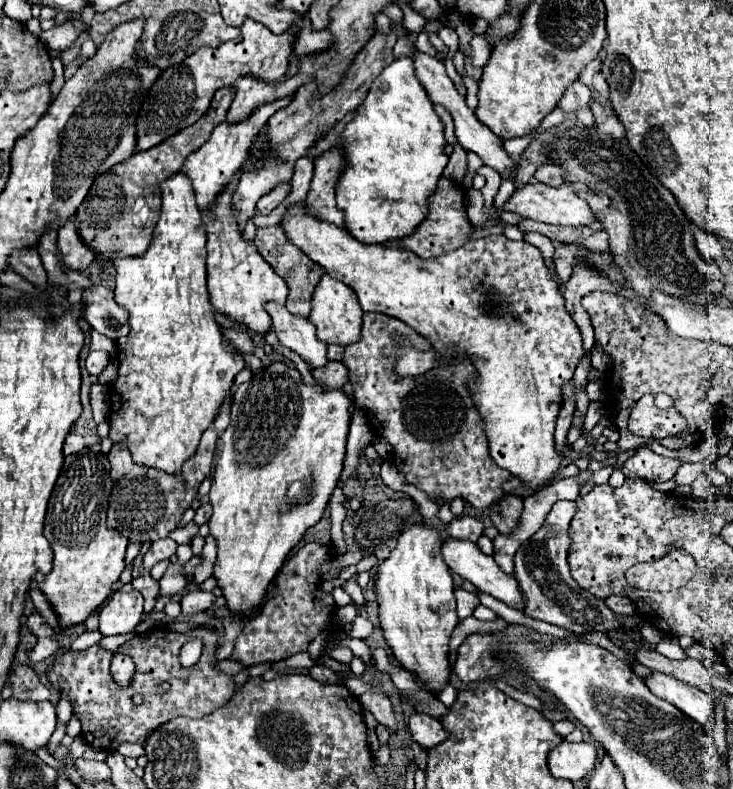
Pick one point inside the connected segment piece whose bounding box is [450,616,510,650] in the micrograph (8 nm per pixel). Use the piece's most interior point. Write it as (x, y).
(470, 625)

